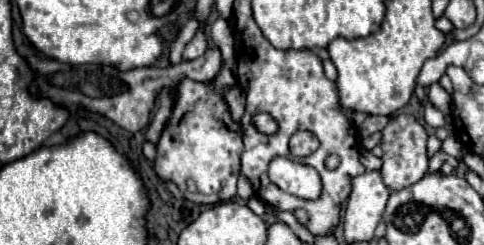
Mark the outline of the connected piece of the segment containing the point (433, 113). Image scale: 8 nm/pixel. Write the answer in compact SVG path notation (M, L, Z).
M429 100L423 102L423 108L425 108L425 122L427 122L427 126L431 126L433 130L445 126L445 116L437 108L433 108L433 104Z

